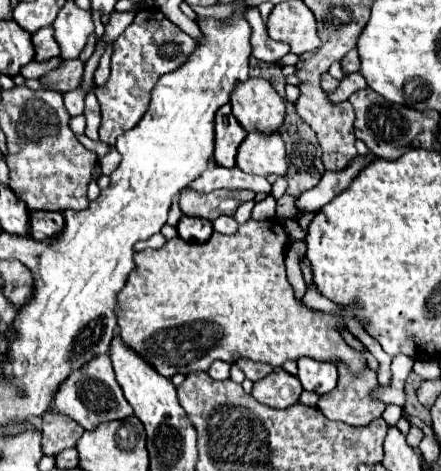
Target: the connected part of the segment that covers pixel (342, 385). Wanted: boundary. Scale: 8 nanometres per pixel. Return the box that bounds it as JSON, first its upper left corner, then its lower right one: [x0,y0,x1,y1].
[318,367,386,425]

